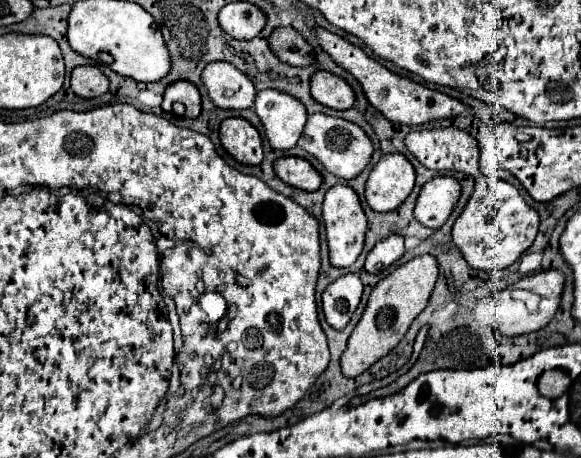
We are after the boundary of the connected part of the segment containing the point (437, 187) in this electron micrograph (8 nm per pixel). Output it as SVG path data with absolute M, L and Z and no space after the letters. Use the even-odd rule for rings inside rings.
M435 176L423 188L415 204L415 218L429 228L441 228L461 198L461 182L453 176Z

